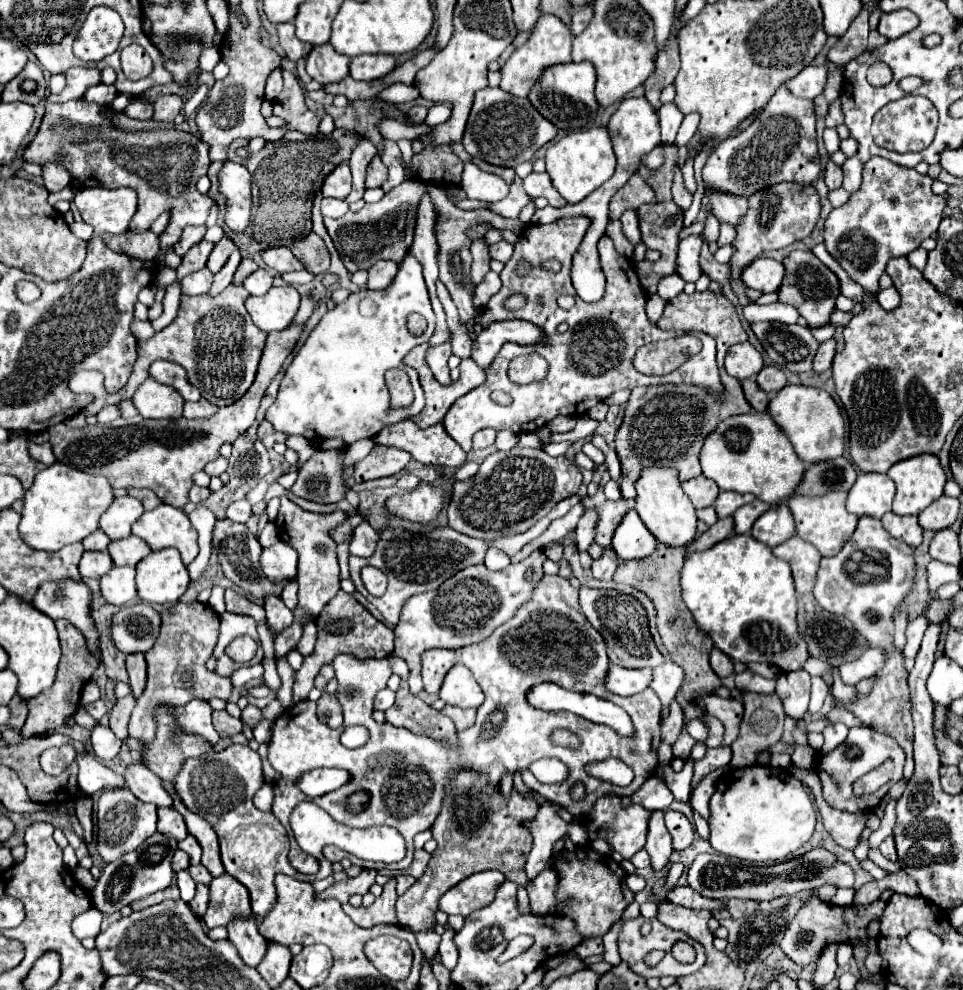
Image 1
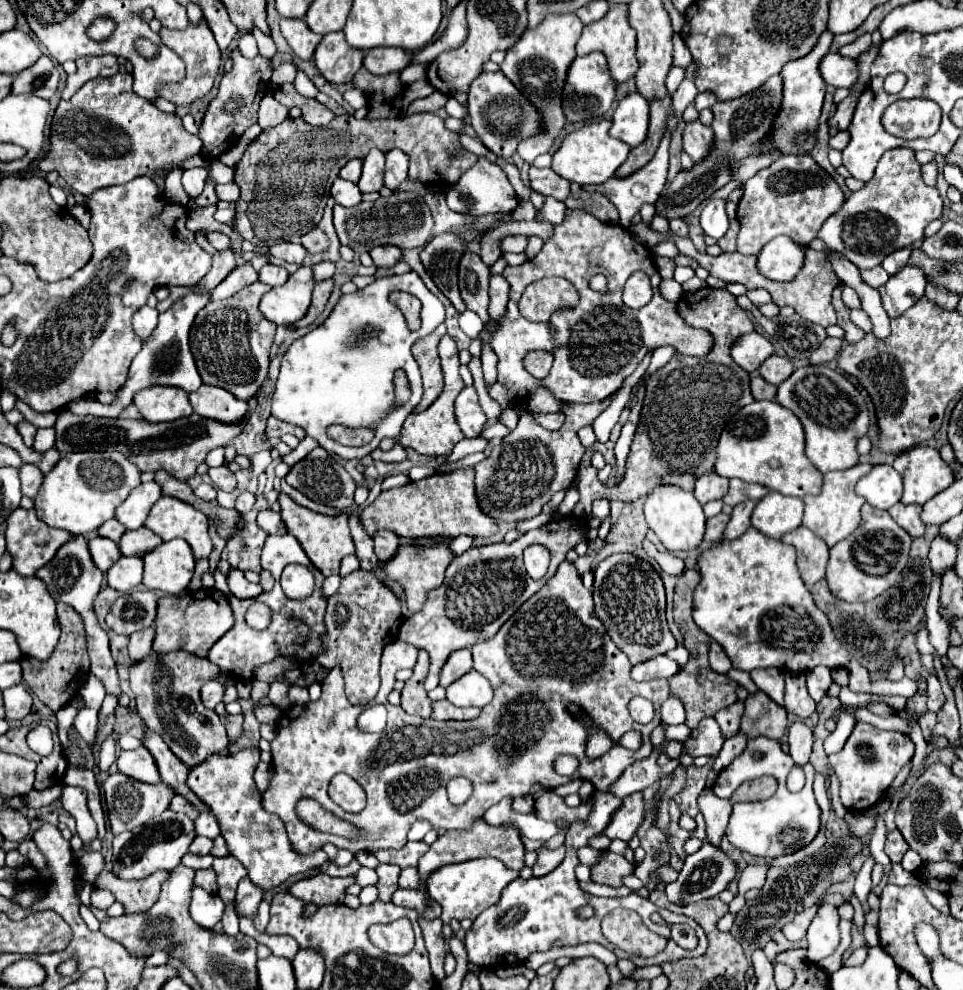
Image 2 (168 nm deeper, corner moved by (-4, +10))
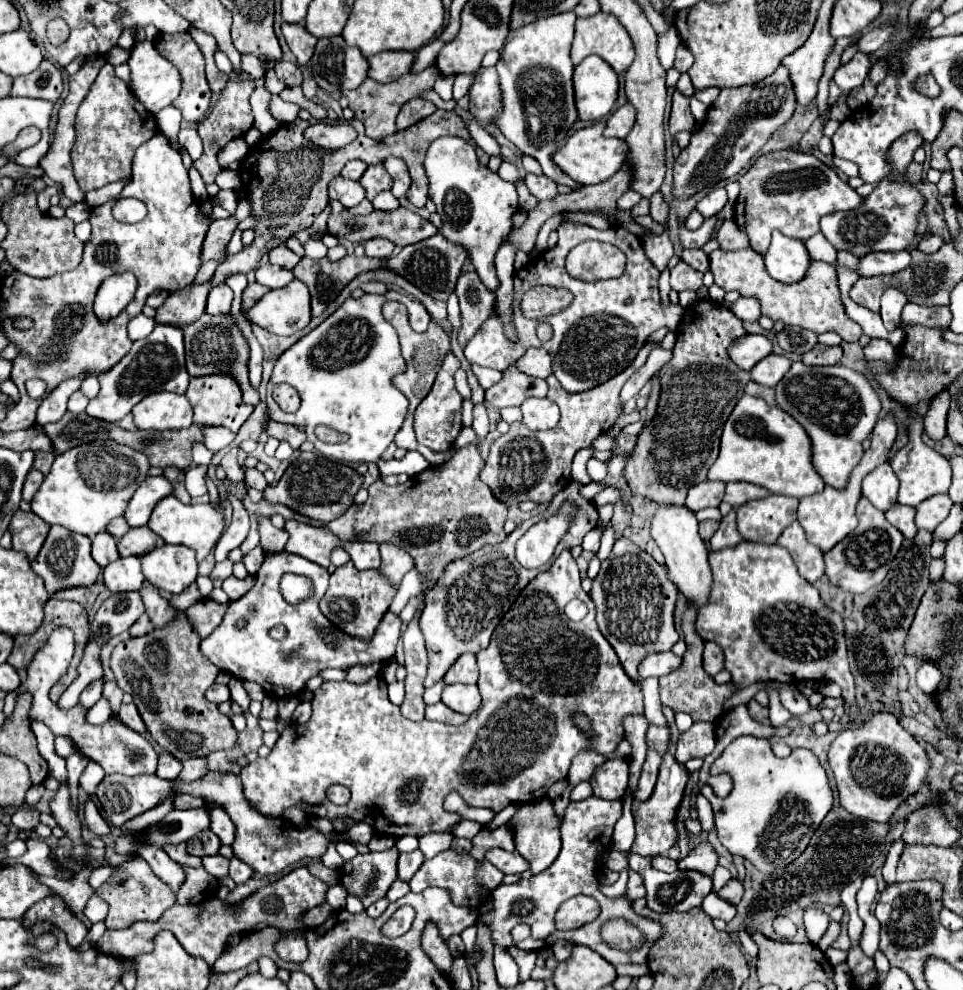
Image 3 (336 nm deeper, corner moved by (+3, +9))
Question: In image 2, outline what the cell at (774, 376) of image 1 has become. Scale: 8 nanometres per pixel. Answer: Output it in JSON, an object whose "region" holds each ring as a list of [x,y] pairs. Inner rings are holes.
{"region":[[[772,354],[772,356],[770,356],[768,360],[764,360],[762,366],[760,366],[760,376],[762,376],[766,382],[774,384],[774,386],[778,386],[780,382],[784,382],[792,372],[794,372],[792,360],[782,358],[782,356],[776,356],[776,354]]]}

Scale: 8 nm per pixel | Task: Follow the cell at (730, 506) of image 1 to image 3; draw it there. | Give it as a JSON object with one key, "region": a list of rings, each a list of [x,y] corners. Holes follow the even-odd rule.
{"region":[[[727,483],[723,501],[727,501],[731,507],[739,507],[739,505],[743,505],[747,501],[763,499],[767,495],[769,495],[767,489],[763,489],[759,485],[753,485],[753,483]]]}

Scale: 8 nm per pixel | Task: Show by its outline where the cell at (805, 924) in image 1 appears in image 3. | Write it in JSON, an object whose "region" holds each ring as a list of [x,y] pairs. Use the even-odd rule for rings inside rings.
{"region":[[[777,917],[777,919],[773,921],[773,927],[775,927],[775,931],[777,931],[783,939],[791,939],[791,937],[797,933],[795,923],[789,921],[787,917]]]}

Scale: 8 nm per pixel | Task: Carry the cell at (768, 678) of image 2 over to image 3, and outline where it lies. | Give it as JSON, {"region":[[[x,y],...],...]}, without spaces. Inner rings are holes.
{"region":[[[767,689],[767,695],[769,695],[769,711],[771,711],[771,723],[773,723],[773,727],[785,725],[789,721],[791,713],[781,705],[779,695],[777,695],[775,689]]]}

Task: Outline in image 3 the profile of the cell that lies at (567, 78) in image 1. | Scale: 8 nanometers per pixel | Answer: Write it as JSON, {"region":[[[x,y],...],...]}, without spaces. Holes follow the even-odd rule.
{"region":[[[589,55],[573,71],[573,89],[579,119],[597,121],[617,99],[617,73],[599,55]]]}

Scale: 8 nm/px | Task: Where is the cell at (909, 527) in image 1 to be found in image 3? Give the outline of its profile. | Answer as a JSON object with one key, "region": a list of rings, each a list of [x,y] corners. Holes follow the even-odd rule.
{"region":[[[893,505],[887,513],[885,513],[887,521],[897,527],[907,539],[913,539],[913,535],[917,533],[917,527],[915,527],[915,509],[913,507],[905,507],[905,505]]]}

